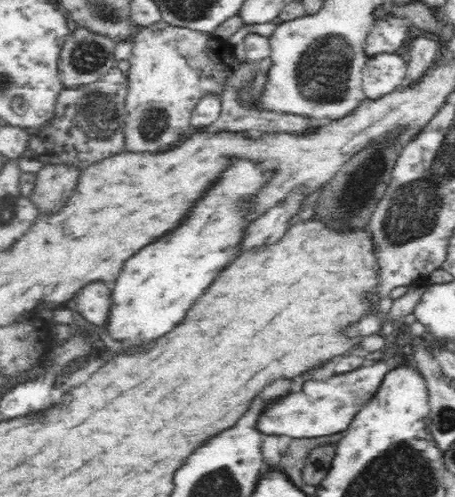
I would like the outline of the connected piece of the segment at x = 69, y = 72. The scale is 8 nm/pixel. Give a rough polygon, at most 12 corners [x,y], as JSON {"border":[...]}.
{"border":[[77,28],[59,55],[64,88],[101,80],[115,45]]}

